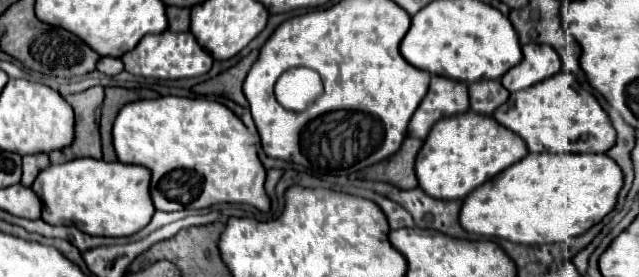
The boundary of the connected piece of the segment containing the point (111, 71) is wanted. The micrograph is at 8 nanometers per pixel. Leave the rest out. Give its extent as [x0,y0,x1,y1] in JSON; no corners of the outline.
[97,57,123,75]

